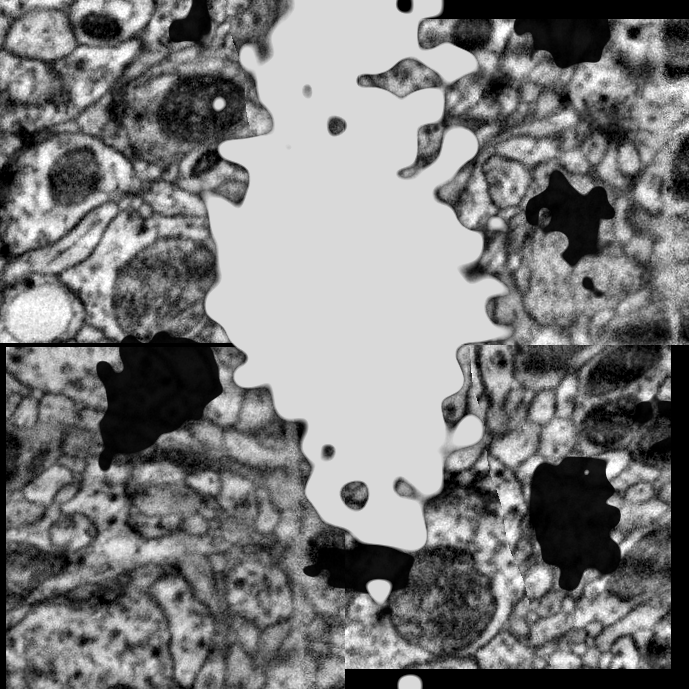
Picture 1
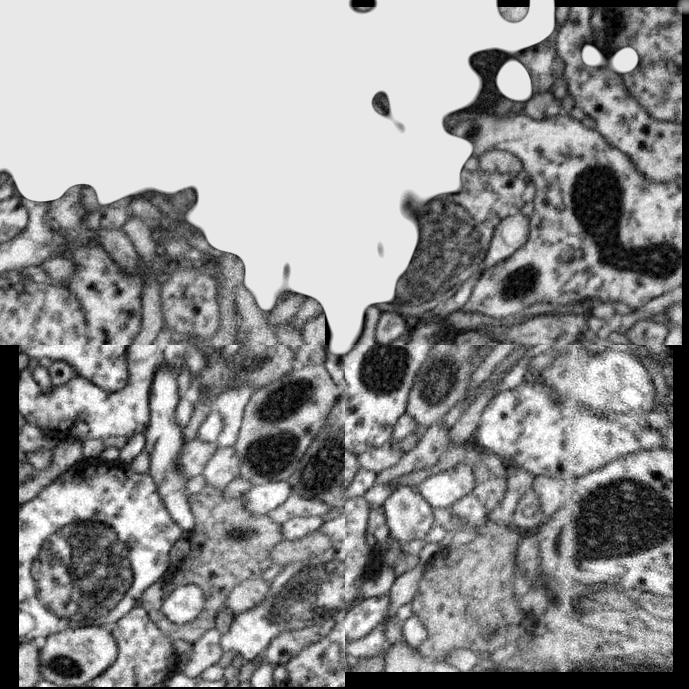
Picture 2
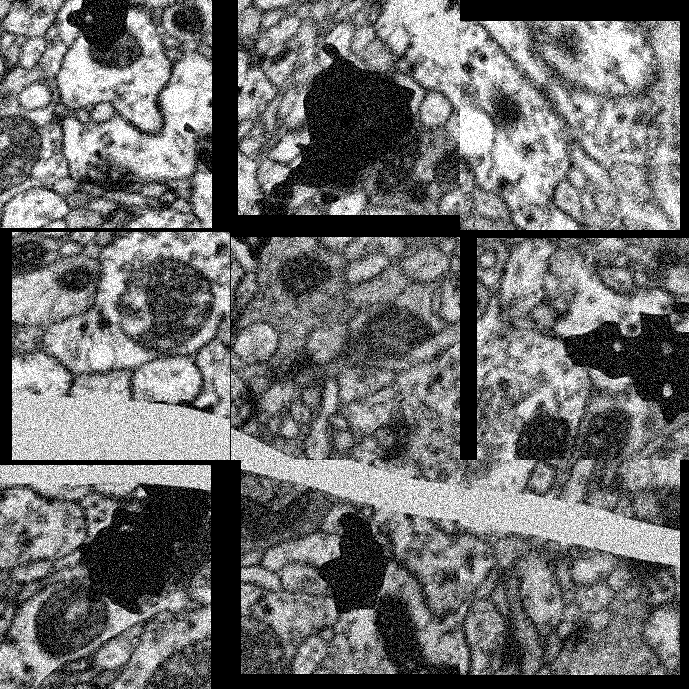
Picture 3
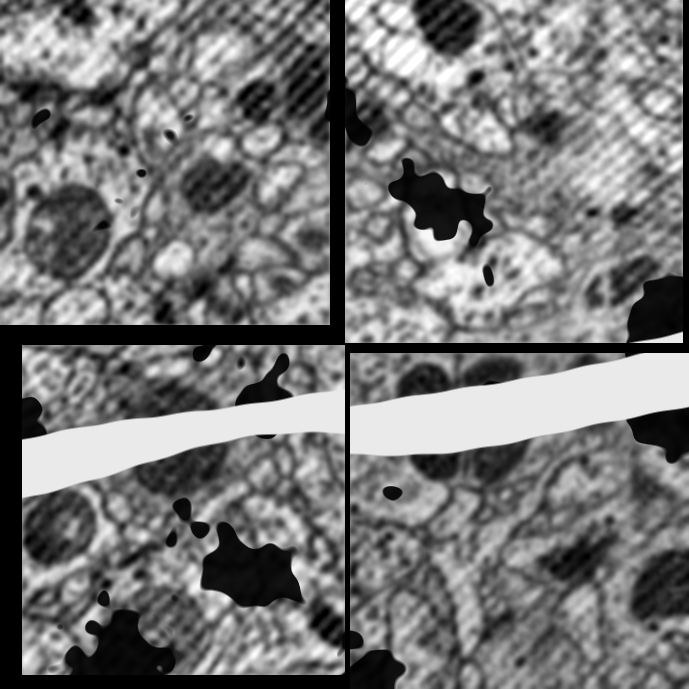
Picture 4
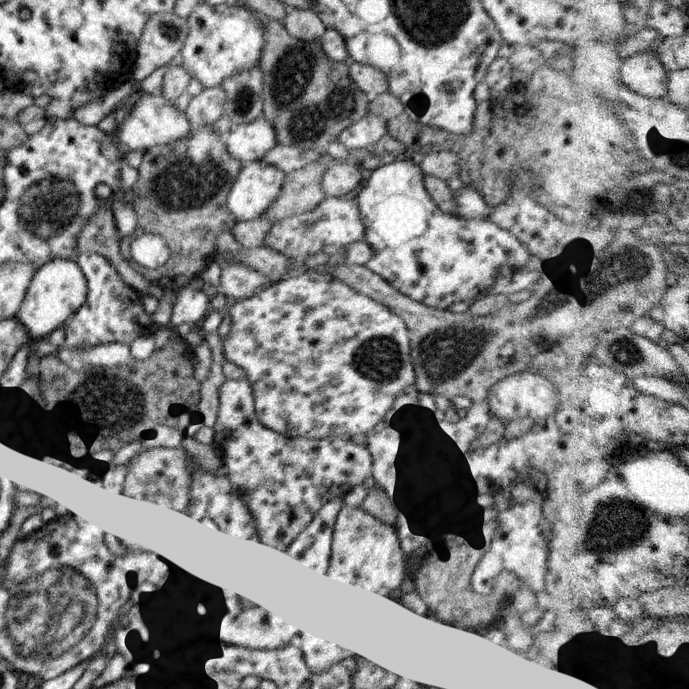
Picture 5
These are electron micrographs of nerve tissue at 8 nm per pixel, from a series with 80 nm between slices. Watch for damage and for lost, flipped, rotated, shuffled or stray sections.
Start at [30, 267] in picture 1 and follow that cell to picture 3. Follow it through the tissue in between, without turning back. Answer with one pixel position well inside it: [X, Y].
[114, 655]

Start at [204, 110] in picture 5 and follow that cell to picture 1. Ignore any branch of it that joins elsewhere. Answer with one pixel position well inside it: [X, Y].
[559, 437]

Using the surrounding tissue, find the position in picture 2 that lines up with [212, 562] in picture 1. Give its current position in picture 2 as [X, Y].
[144, 262]

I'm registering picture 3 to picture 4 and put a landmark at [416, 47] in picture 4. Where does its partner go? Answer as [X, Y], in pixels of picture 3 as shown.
[482, 125]

